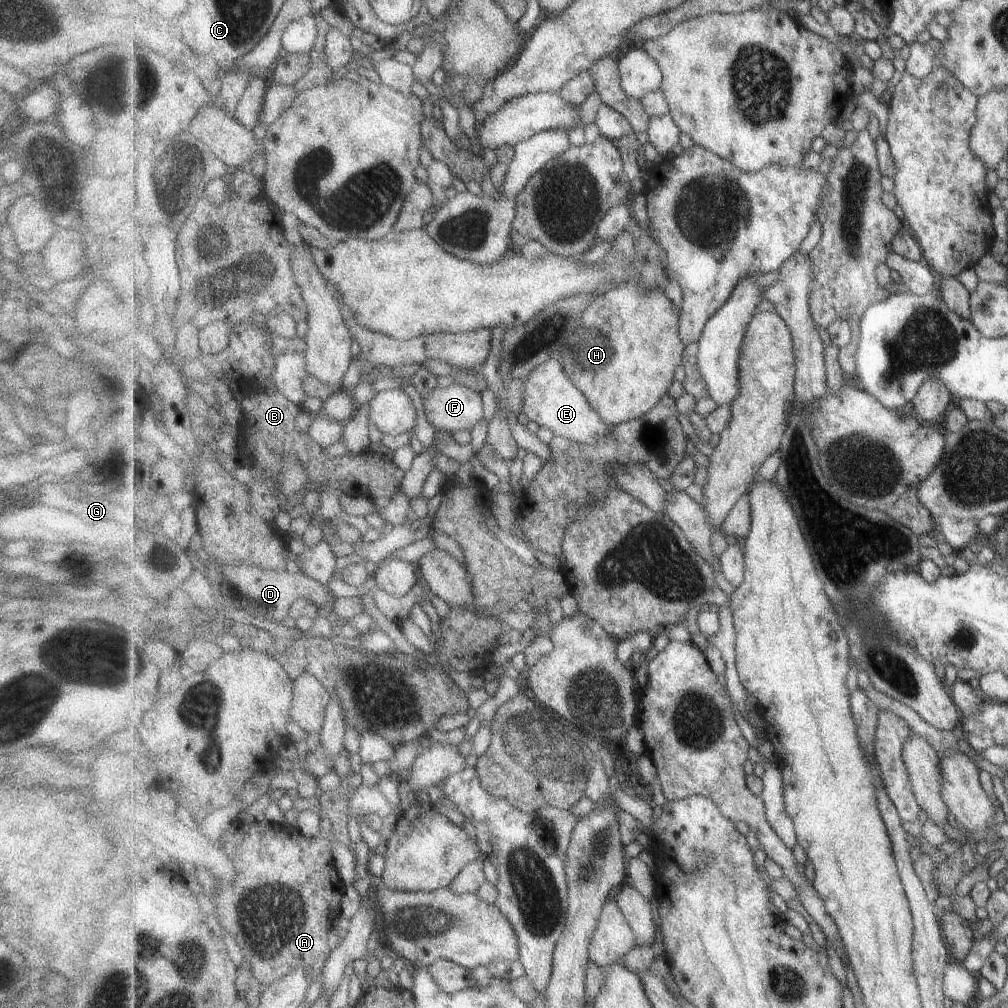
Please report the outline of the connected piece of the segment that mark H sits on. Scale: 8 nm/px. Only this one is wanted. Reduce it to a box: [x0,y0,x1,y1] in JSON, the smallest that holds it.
[562,279,686,426]

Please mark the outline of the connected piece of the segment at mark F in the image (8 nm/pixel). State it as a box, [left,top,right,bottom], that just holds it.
[421,382,483,430]

